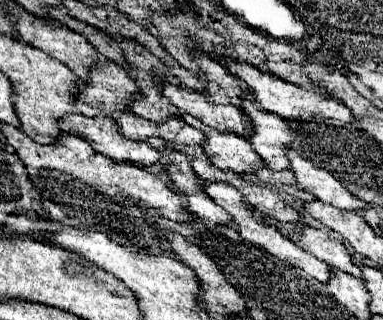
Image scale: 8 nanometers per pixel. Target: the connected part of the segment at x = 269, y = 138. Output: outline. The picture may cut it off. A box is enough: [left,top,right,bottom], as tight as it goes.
[240,99,294,171]

